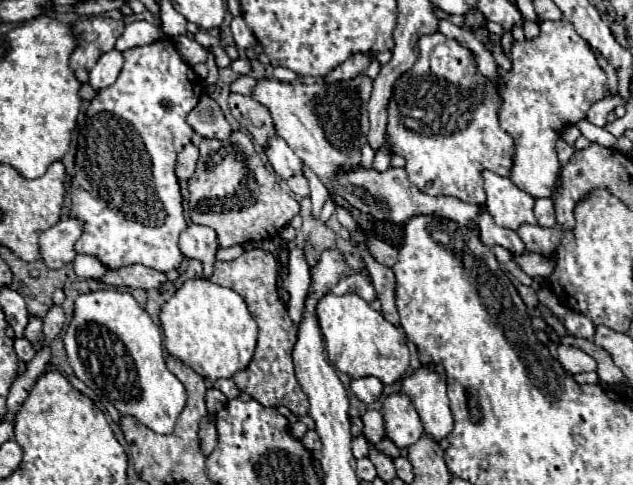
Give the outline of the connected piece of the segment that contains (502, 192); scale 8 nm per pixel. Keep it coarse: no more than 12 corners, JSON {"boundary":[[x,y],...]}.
{"boundary":[[483,171],[485,211],[499,227],[537,225],[535,199]]}

